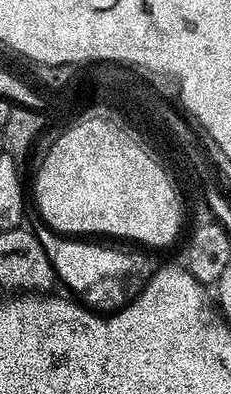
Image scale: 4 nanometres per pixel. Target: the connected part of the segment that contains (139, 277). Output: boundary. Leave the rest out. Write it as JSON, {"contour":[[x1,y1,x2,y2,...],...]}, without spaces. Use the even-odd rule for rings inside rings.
{"contour":[[37,213,29,216,28,227,40,241,48,261,54,266,57,282,61,286,63,283,71,291,67,292,81,300,87,308,99,313,113,313,118,308,125,307,131,299,141,293,146,282,160,267,160,263,157,263,152,256,145,255,150,253,142,249,121,251,118,247,105,247,102,244,105,242,102,241,67,237,55,231,53,227,49,227]]}

